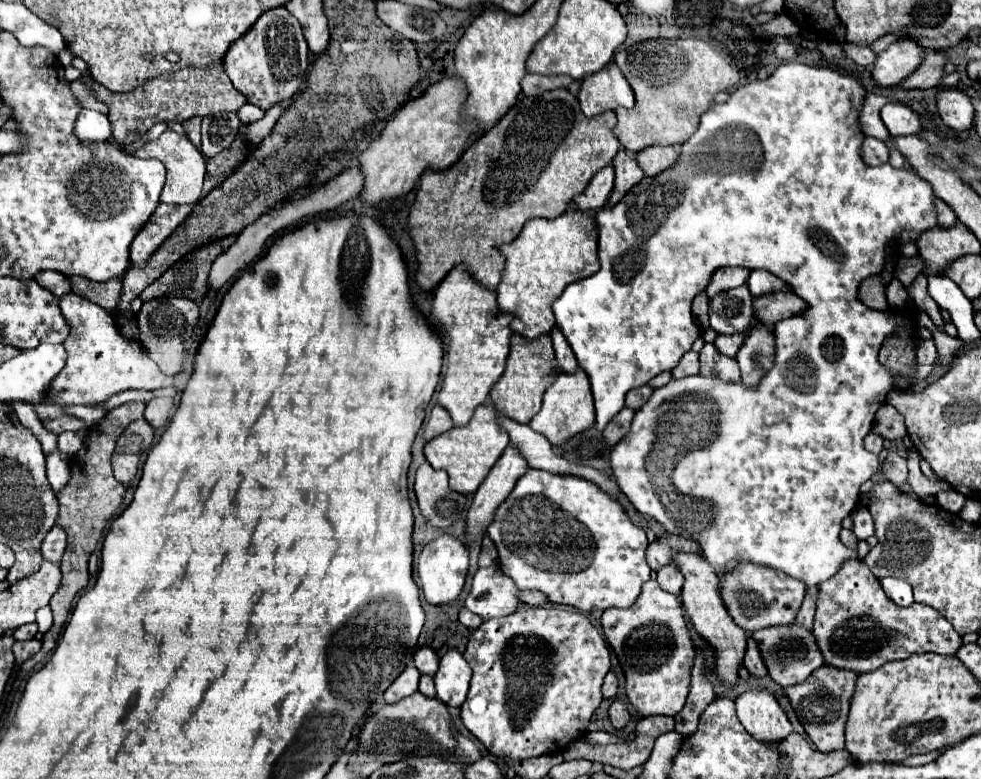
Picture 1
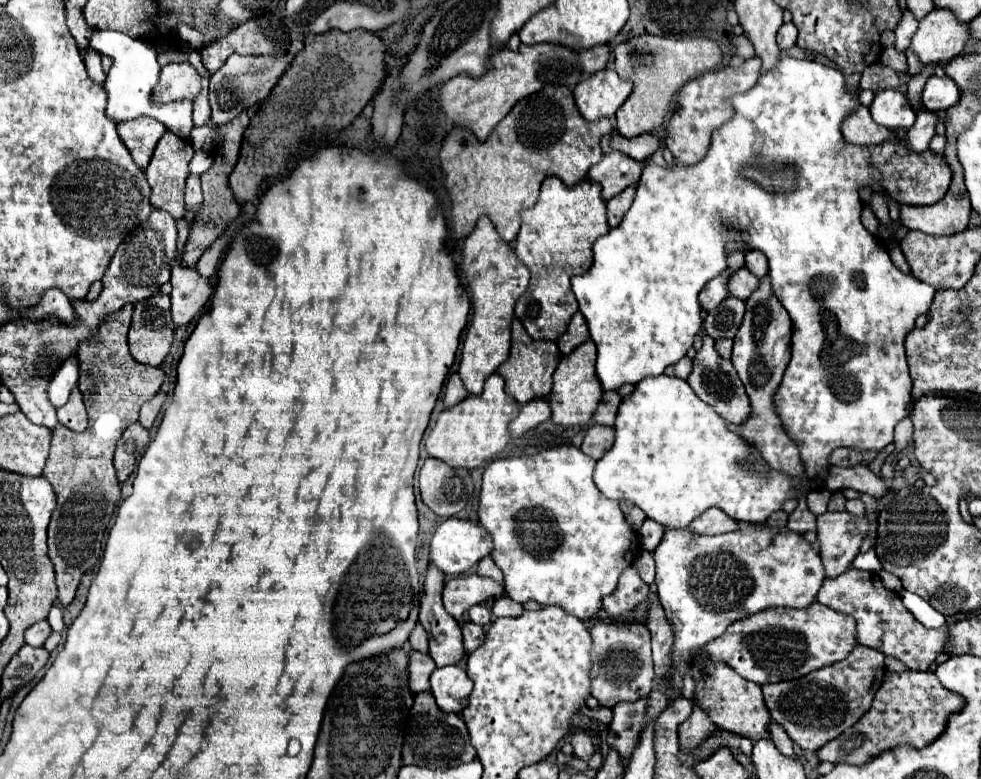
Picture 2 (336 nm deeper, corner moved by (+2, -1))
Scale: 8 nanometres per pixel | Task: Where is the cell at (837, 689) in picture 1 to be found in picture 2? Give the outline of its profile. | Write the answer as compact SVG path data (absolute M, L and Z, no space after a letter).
M856 646L850 656L838 664L820 668L798 680L764 684L762 692L772 720L776 720L800 748L816 752L868 712L884 674L884 654L868 646Z

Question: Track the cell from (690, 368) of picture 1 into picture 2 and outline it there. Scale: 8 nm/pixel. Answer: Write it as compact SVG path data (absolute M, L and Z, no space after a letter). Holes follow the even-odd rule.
M684 356L682 360L678 360L674 366L669 366L665 369L664 374L668 376L678 376L678 378L688 378L692 372L692 360L688 356ZM672 372L672 374L670 374Z

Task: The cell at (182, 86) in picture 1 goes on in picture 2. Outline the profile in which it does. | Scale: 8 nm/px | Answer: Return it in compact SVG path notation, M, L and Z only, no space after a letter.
M140 116L140 118L118 124L118 134L120 134L122 142L126 144L134 162L142 170L146 170L146 166L150 164L154 146L158 144L158 140L162 138L164 132L166 132L164 124L160 124L158 120L148 118L148 116Z

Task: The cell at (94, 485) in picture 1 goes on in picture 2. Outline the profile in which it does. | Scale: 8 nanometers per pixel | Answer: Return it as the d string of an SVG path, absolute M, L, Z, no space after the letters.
M126 304L118 312L106 316L96 330L94 340L86 340L78 346L76 358L80 364L80 392L88 412L88 428L84 432L72 432L64 424L54 428L50 456L44 468L46 480L50 480L58 504L52 512L48 526L48 554L56 568L58 600L68 606L74 600L76 588L88 566L94 566L102 554L100 544L104 532L120 500L120 482L112 464L114 448L122 432L138 422L138 412L146 400L150 400L164 382L160 368L144 366L130 356L126 334L130 328L134 306Z

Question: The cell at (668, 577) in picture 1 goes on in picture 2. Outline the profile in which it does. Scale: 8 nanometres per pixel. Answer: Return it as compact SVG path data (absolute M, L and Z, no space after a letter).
M708 508L708 512L702 512L696 520L692 520L690 528L696 534L724 534L738 530L738 522L730 520L730 516L724 516L720 508Z

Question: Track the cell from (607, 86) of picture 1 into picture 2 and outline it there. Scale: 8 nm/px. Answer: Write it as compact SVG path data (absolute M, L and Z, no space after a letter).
M600 70L574 88L574 100L586 120L612 118L632 92L632 82L622 80L614 70Z

